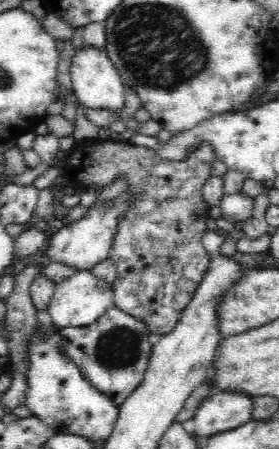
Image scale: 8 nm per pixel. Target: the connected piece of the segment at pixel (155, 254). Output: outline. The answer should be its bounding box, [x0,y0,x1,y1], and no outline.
[59,138,216,336]

